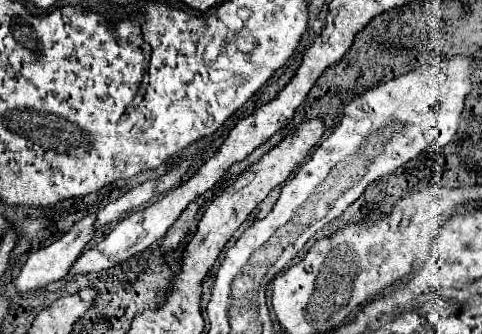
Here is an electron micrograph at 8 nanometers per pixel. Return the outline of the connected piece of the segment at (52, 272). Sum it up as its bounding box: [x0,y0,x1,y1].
[17,214,95,294]

